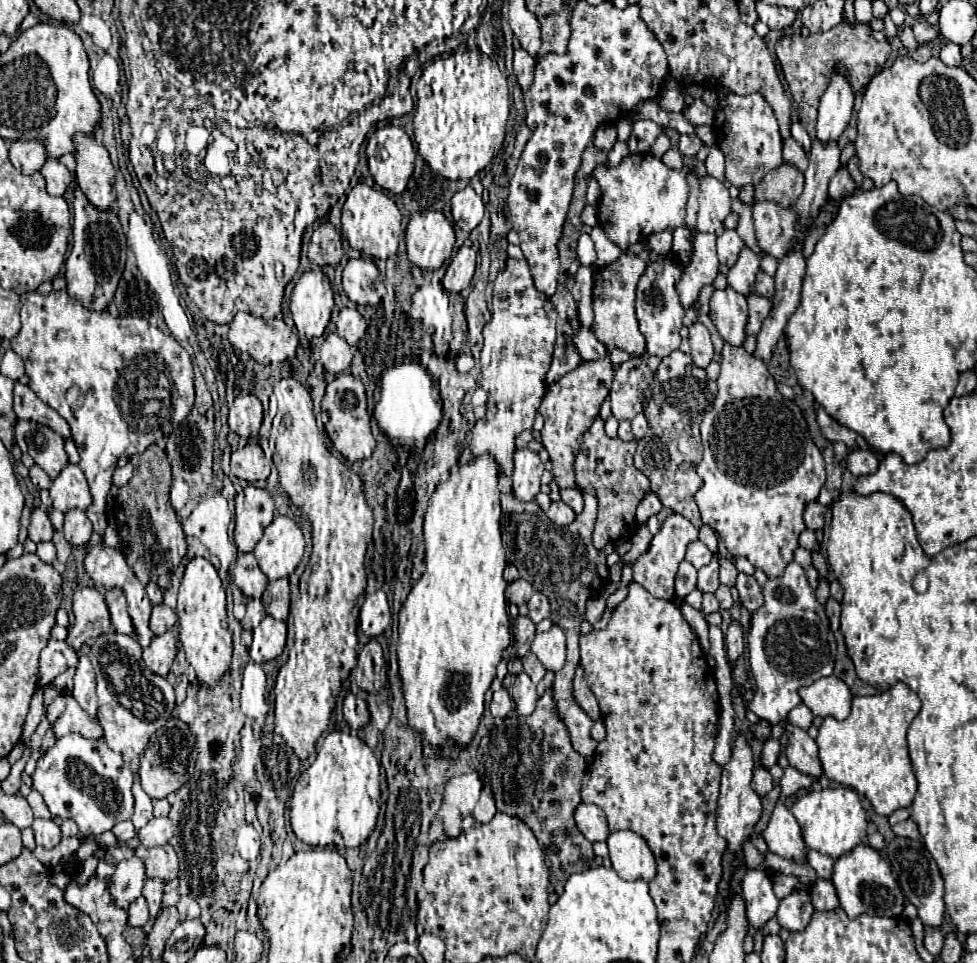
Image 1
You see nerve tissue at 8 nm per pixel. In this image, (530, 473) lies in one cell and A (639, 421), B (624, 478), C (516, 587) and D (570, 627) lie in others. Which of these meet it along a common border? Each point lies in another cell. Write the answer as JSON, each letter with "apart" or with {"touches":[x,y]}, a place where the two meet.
{"A":"apart","B":"apart","C":"apart","D":{"touches":[521,499]}}

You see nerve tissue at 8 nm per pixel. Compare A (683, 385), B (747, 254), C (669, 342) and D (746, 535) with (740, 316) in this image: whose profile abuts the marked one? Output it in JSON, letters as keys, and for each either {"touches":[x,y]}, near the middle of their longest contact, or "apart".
{"A":"apart","B":{"touches":[736,290]},"C":"apart","D":{"touches":[732,344]}}

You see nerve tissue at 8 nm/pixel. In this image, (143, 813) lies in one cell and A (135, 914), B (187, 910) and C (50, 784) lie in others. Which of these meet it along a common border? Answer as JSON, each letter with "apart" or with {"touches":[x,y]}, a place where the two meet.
{"A":"apart","B":"apart","C":{"touches":[133,798]}}

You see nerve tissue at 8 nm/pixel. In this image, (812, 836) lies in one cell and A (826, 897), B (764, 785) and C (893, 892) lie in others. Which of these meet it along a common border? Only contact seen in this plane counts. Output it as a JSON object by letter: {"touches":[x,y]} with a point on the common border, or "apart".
{"A":"apart","B":"apart","C":{"touches":[849,851]}}

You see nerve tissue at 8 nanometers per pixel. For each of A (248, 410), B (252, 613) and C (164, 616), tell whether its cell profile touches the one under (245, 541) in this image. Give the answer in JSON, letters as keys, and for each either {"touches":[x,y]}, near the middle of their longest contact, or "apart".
{"A":"apart","B":"apart","C":"apart"}

